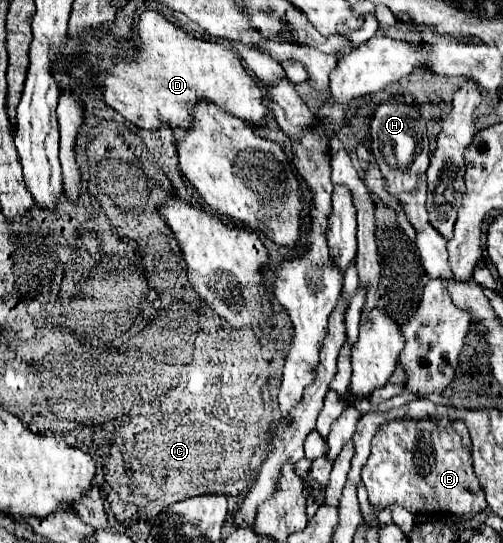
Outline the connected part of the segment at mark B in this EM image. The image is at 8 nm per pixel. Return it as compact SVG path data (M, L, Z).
M391 421L381 425L361 477L369 501L379 509L399 505L413 515L423 515L481 513L487 507L481 483L473 473L471 453L461 445L461 437L453 427L443 429L435 421Z

